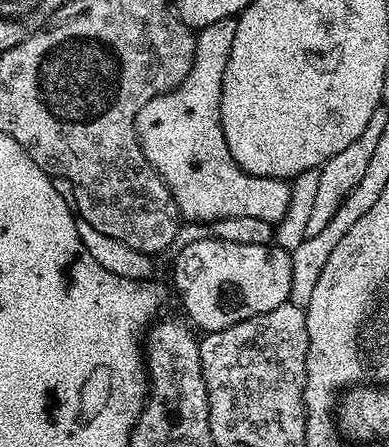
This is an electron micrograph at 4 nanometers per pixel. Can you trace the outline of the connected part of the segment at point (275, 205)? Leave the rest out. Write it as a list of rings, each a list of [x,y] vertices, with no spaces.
[[[235,18],[202,27],[195,35],[195,56],[189,76],[177,88],[149,100],[137,112],[135,134],[148,166],[165,180],[186,221],[188,218],[191,222],[210,224],[229,220],[229,216],[253,216],[278,224],[291,206],[292,183],[281,178],[253,176],[242,170],[233,160],[221,128],[221,90],[236,33]]]

